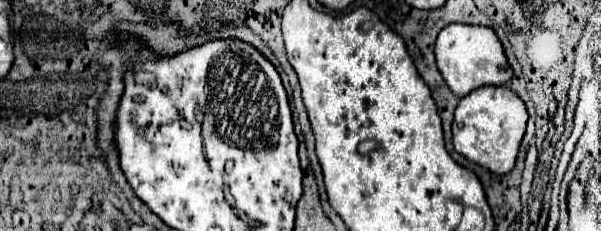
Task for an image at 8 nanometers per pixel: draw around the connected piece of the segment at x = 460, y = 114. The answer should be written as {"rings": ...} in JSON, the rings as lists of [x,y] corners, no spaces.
{"rings":[[[482,86],[464,96],[454,116],[454,150],[494,174],[508,174],[514,168],[518,146],[526,132],[528,112],[524,102],[506,86]]]}

